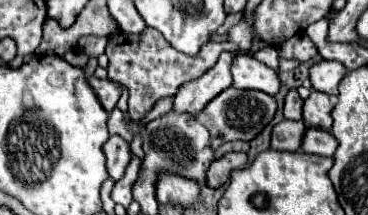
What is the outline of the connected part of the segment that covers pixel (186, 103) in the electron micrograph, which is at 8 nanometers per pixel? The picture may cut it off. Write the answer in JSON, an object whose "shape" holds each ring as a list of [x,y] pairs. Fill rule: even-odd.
{"shape":[[[223,51],[217,59],[217,63],[205,71],[201,77],[183,83],[175,95],[173,101],[173,109],[175,111],[183,111],[189,115],[195,115],[201,111],[201,107],[205,107],[215,95],[219,95],[223,89],[227,89],[231,85],[231,61],[237,53],[243,51]]]}

